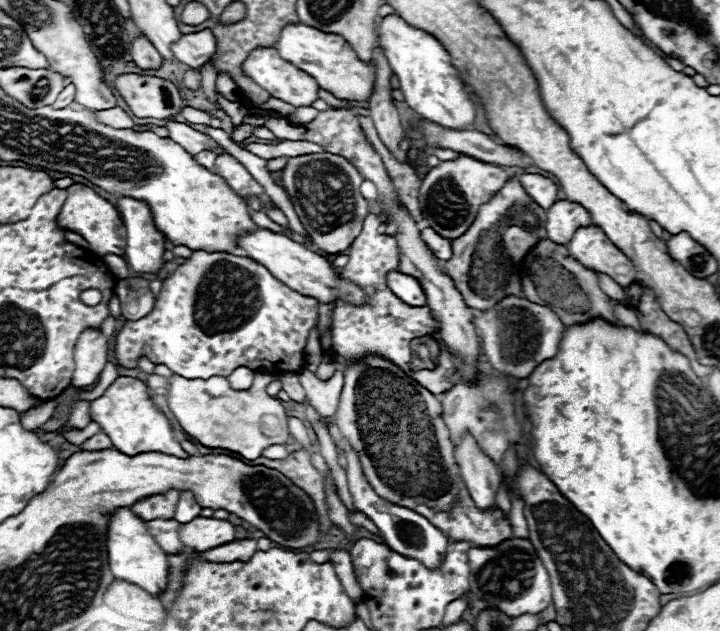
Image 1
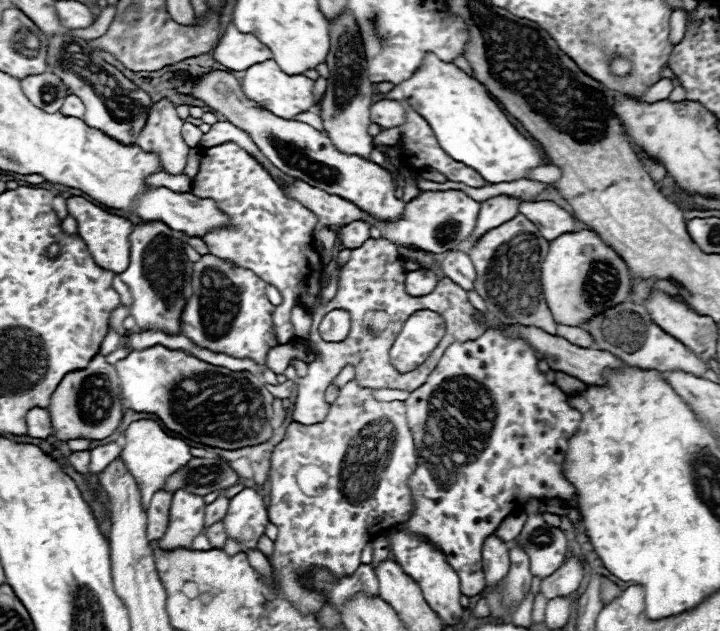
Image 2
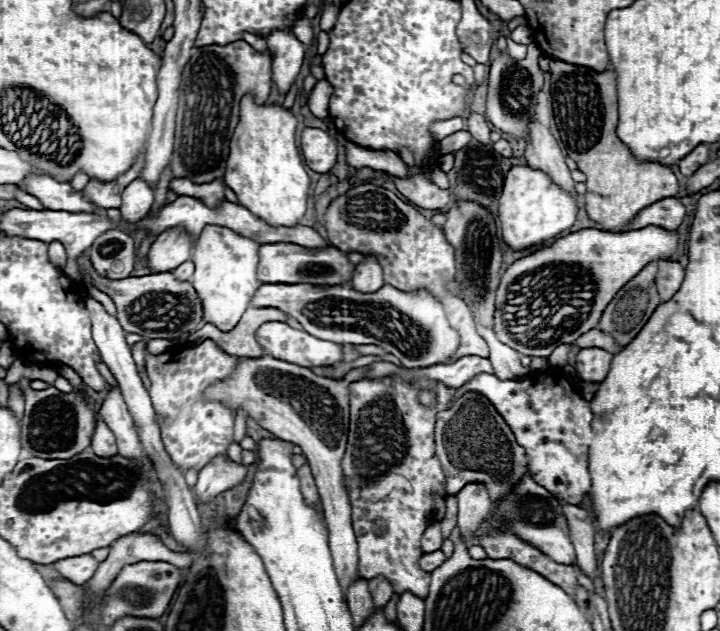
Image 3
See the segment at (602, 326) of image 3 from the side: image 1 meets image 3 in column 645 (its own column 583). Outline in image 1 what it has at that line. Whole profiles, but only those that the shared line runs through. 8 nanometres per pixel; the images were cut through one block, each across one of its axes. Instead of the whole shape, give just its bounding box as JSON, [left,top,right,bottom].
[522,240,618,326]

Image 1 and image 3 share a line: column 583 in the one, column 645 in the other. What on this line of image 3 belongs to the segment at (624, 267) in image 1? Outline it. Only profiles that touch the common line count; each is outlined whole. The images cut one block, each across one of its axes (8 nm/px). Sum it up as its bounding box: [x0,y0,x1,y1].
[494,226,676,356]

